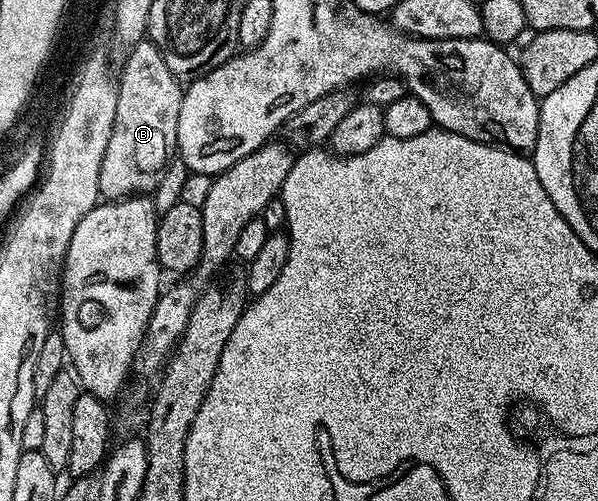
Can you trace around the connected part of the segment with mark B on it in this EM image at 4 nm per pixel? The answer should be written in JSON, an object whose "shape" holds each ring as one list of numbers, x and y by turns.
{"shape":[[148,39,140,41,133,49,124,54,125,66,119,69,117,83,117,106,115,107,115,123,107,143,107,151,103,155,103,167,99,167,99,191,105,199,124,199,134,195,149,195,157,188,161,174,166,165,177,153,177,124,179,123,179,107,183,92,182,82,167,67,167,59]]}

